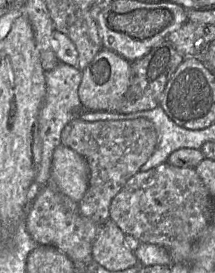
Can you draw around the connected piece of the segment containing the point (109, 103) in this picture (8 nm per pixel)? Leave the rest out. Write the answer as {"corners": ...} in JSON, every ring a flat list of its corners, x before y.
{"corners":[[102,48,82,70,78,96,84,110,113,112,129,87,131,62]]}

